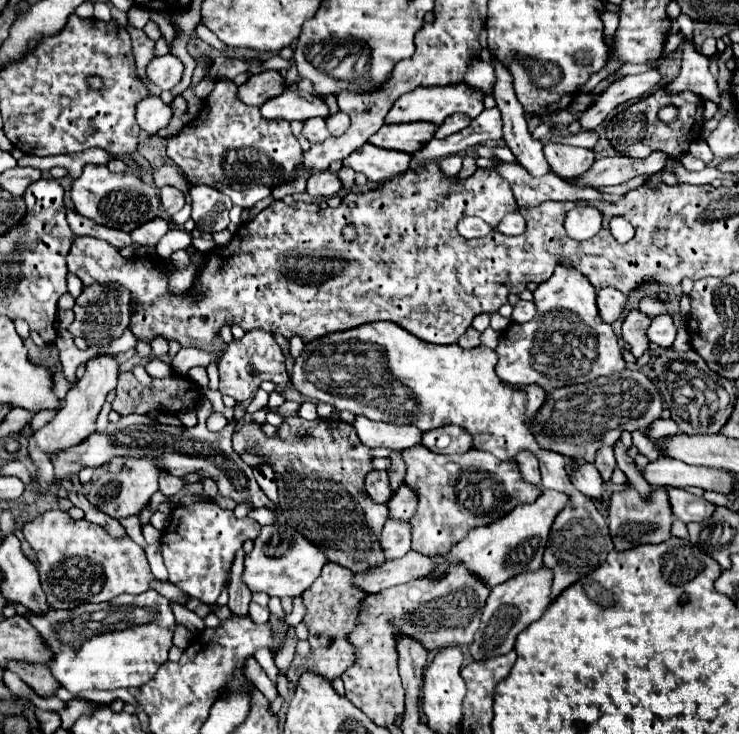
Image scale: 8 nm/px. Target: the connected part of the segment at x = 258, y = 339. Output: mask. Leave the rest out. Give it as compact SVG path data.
M263 330L245 332L245 336L241 340L233 340L227 346L227 352L219 360L219 378L221 378L219 392L235 398L237 402L249 400L263 380L271 380L279 386L285 386L289 382L283 352L277 344L277 340L273 338L273 334L263 332Z

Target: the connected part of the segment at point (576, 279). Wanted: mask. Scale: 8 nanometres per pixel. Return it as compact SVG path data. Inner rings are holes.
M559 264L553 276L533 292L537 318L521 326L509 326L495 348L499 356L497 376L517 388L539 384L545 390L569 386L573 382L591 382L599 376L611 376L625 368L613 328L601 322L595 306L595 288L575 268ZM537 356L553 360L555 366L531 366Z

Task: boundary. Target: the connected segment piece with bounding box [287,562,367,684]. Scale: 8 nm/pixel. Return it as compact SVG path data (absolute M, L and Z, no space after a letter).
M325 564L319 578L313 582L313 586L309 586L301 598L305 604L305 618L303 624L309 630L309 644L313 650L313 656L309 660L305 658L297 658L291 662L287 678L289 682L297 684L297 678L305 672L305 670L317 670L317 674L325 674L329 680L333 680L335 676L341 676L349 666L353 666L355 662L355 648L349 640L349 634L357 628L357 620L361 614L361 604L365 600L365 592L359 590L355 586L355 576L351 570L345 570L339 564Z

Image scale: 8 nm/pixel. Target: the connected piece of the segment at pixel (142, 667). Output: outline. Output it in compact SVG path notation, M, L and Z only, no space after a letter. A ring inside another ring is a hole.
M147 590L137 596L121 594L111 602L81 604L73 610L49 608L43 614L27 610L27 620L37 628L51 654L55 654L47 662L53 678L71 694L147 684L161 664L167 662L175 630L169 600L157 590Z

